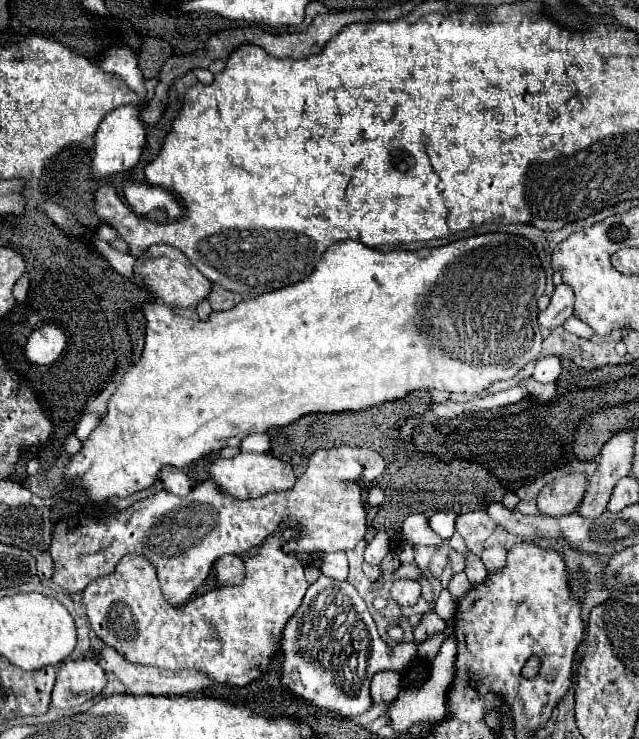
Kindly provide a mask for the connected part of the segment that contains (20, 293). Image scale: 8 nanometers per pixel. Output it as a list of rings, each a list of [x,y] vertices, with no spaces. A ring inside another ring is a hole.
[[[24,274],[24,276],[14,284],[12,296],[16,298],[16,302],[22,302],[22,300],[26,298],[26,294],[28,294],[28,282],[30,282],[30,278],[28,278],[28,274]]]

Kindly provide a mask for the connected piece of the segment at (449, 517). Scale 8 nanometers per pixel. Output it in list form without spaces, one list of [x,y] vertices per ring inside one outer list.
[[[438,512],[430,518],[428,526],[434,534],[438,534],[442,540],[446,540],[454,534],[454,520],[456,520],[454,512]]]

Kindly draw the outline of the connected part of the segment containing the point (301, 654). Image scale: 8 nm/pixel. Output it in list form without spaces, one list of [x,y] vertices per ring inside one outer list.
[[[322,574],[310,584],[300,608],[284,626],[280,652],[280,684],[290,694],[320,710],[348,718],[372,708],[372,676],[380,670],[404,670],[404,664],[410,664],[412,656],[416,656],[416,642],[388,646],[378,636],[376,624],[356,588]]]

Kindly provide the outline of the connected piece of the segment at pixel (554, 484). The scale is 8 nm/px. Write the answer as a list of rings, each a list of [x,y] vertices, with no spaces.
[[[568,474],[548,482],[538,494],[538,508],[546,516],[572,514],[586,492],[586,474]]]

